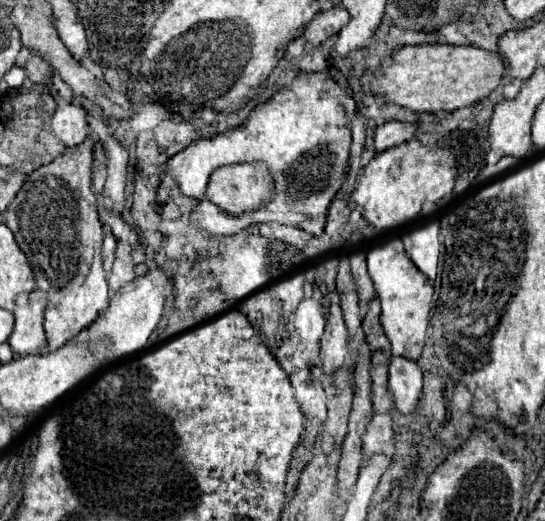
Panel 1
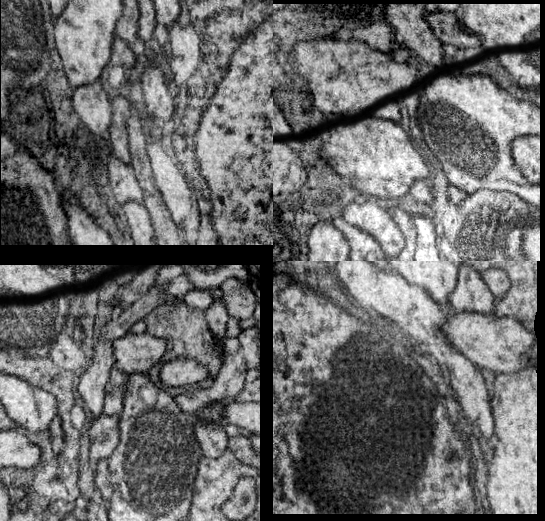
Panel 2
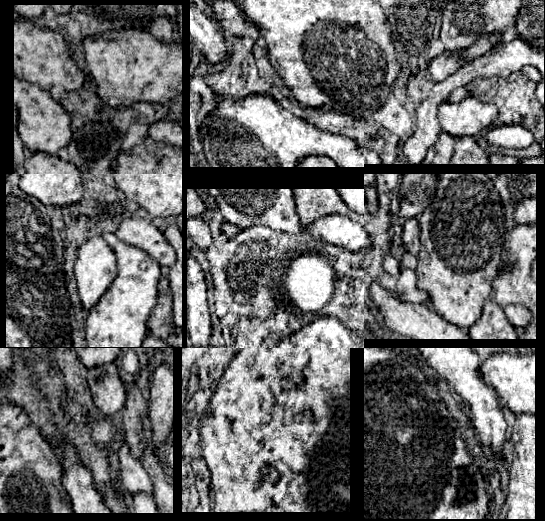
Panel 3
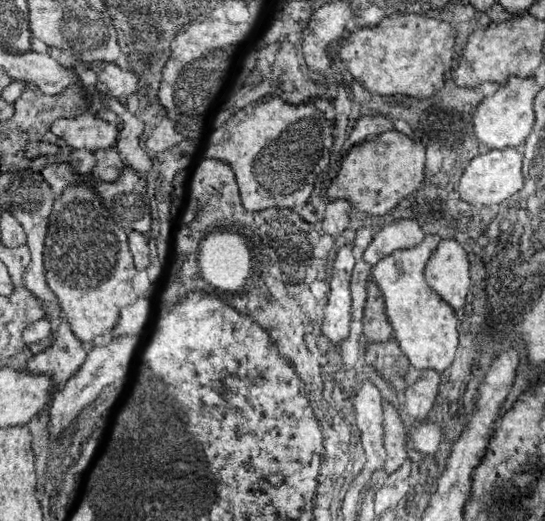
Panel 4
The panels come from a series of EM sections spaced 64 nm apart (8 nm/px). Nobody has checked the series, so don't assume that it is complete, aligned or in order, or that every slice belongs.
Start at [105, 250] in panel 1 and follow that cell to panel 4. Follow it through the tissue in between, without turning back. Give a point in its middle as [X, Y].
[139, 243]

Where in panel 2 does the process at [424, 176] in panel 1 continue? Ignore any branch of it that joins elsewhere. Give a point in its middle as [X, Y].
[378, 156]

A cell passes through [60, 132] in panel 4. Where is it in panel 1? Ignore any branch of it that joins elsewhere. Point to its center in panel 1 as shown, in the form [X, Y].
[70, 120]

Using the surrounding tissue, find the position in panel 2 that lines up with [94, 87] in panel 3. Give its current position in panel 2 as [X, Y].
[316, 95]

